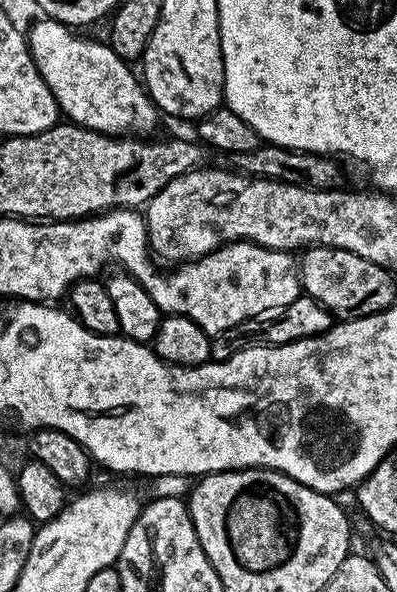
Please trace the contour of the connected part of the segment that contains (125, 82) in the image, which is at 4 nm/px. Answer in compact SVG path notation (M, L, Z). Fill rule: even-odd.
M41 19L35 23L31 29L28 29L28 40L30 43L30 53L34 56L34 63L37 65L40 75L44 79L44 83L52 91L52 95L56 99L59 110L63 114L66 113L71 122L76 125L82 126L83 129L91 129L97 133L108 133L111 137L121 137L123 135L150 135L154 128L158 125L158 117L160 118L159 110L156 108L153 101L150 100L150 94L146 92L143 82L133 73L131 62L120 59L120 55L116 55L116 51L112 51L112 47L105 41L85 41L81 37L81 32L75 31L71 26L63 25L61 21L53 19Z

